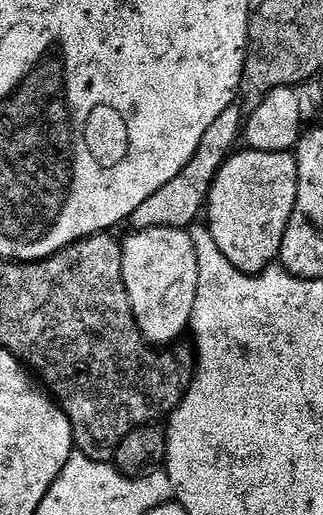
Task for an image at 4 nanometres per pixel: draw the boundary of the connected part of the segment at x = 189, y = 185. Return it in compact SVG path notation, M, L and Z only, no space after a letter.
M242 107L226 108L213 121L213 126L209 126L209 130L205 130L205 138L201 138L201 146L197 146L197 154L193 154L189 166L185 166L185 170L181 170L181 174L177 174L177 178L166 183L161 190L157 190L157 193L153 194L152 198L147 198L134 211L131 219L132 225L136 229L155 227L190 229L191 225L200 219L201 213L208 203L215 176L221 171L228 157L232 155L234 144L240 143L244 123L245 113Z

